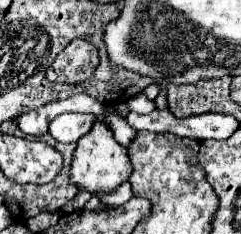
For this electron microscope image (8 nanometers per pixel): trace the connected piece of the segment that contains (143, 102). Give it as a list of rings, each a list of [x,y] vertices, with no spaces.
[[[137,93],[135,97],[127,99],[127,107],[129,107],[131,111],[135,111],[135,113],[151,113],[151,111],[157,109],[155,103],[153,103],[145,93]]]

